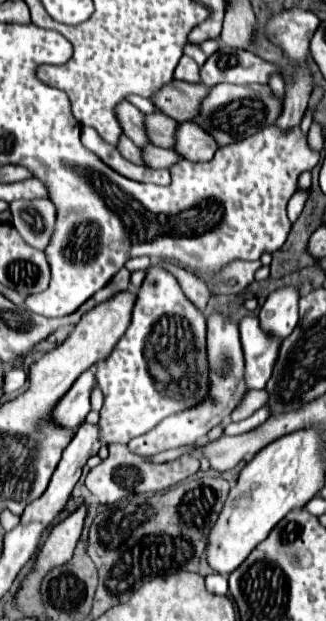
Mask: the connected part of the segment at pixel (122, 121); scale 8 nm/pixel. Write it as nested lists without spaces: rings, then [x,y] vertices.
[[[121,101],[119,109],[115,109],[115,115],[119,117],[119,125],[123,125],[123,133],[137,147],[149,145],[149,139],[145,137],[145,115],[135,105],[131,105],[129,101]]]

